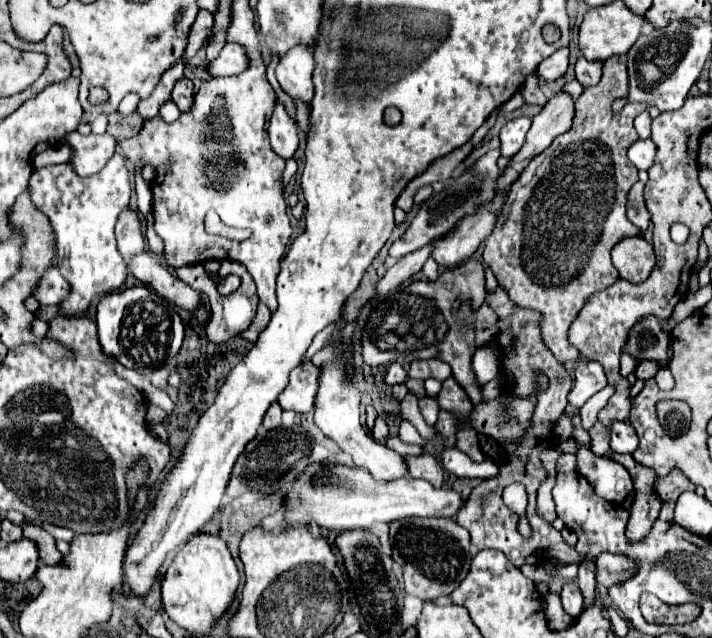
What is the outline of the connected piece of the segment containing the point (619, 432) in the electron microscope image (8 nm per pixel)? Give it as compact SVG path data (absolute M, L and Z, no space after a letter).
M617 421L611 425L611 453L631 453L637 449L637 435L629 423Z

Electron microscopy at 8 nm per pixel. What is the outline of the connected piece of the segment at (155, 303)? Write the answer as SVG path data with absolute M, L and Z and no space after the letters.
M141 285L105 295L97 305L95 321L105 355L137 373L153 373L159 369L167 359L173 359L179 353L183 341L183 323L173 305Z

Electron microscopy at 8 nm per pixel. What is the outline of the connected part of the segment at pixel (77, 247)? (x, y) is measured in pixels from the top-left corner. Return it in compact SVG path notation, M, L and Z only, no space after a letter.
M119 153L95 175L81 177L71 163L45 165L33 171L29 179L29 195L33 205L53 223L57 235L57 267L71 285L71 295L61 303L63 315L87 313L91 301L111 289L119 289L127 277L115 243L117 215L129 207L131 183L125 161Z

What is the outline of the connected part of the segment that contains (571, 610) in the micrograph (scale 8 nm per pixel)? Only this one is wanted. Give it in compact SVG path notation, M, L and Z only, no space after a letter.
M565 583L561 589L561 601L563 601L563 609L571 615L571 617L579 617L581 609L583 609L583 597L581 591L575 583Z

